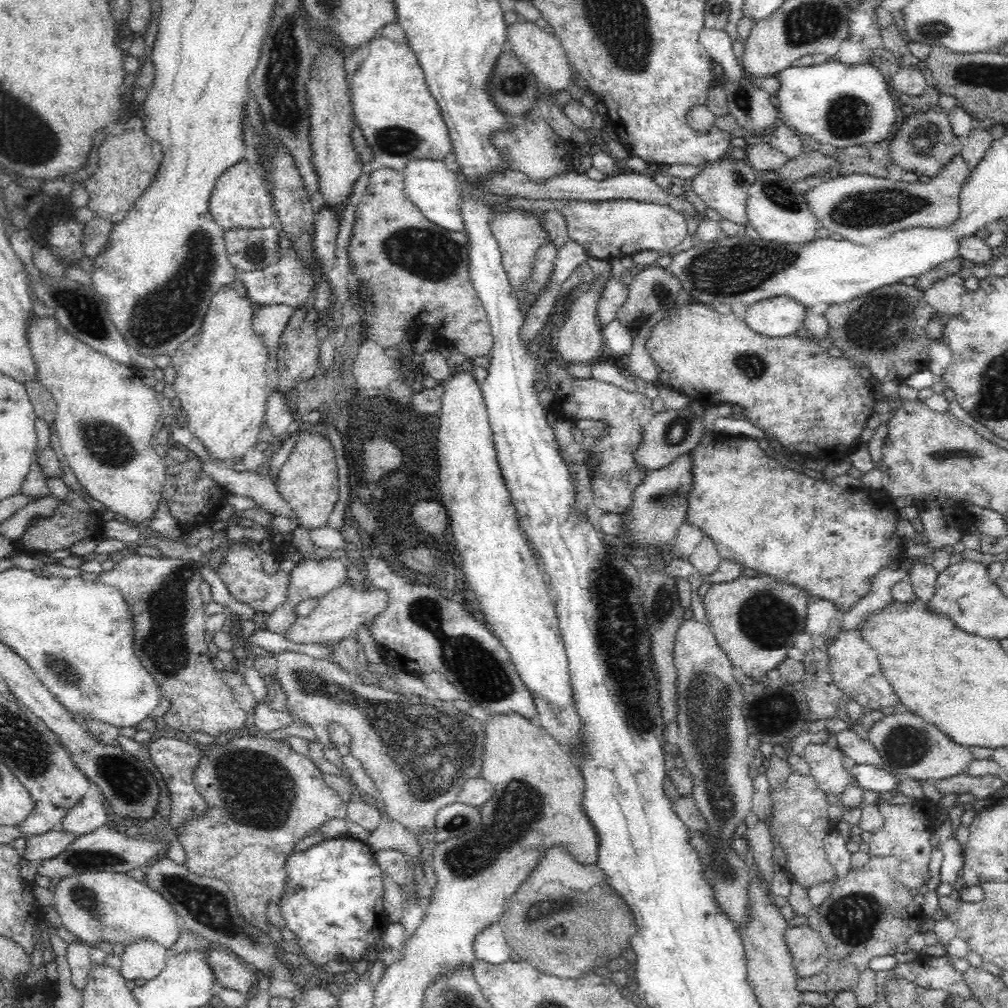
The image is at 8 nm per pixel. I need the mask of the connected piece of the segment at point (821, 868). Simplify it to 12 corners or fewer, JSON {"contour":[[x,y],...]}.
{"contour":[[812,775],[768,788],[764,823],[805,889],[836,877],[824,852],[835,828]]}

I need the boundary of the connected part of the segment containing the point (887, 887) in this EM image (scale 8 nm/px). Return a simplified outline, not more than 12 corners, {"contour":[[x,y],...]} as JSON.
{"contour":[[895,857],[837,878],[807,924],[826,968],[801,993],[853,991],[921,914]]}

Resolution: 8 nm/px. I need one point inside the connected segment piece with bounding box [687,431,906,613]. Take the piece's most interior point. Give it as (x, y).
(763, 516)

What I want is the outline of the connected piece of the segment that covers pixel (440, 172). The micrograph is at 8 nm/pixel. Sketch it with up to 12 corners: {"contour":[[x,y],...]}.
{"contour":[[438,160],[403,170],[406,196],[433,224],[465,232],[458,175]]}

